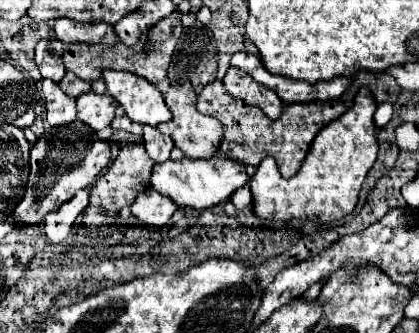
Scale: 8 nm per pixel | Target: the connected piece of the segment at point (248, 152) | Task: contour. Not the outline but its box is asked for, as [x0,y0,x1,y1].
[197,81,347,179]

